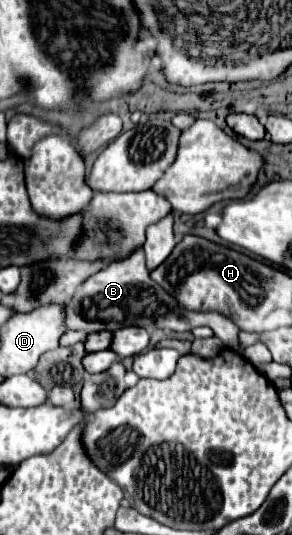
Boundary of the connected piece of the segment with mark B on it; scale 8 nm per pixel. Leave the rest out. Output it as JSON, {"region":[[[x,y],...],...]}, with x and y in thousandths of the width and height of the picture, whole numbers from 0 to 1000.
{"region":[[[462,469],[414,492],[380,492],[360,503],[312,514],[291,529],[271,533],[243,563],[223,566],[223,611],[236,619],[380,619],[387,593],[401,596],[394,604],[421,611],[469,607],[497,615],[545,611],[579,619],[654,619],[682,607],[709,607],[771,641],[771,649],[805,649],[805,634],[818,622],[818,615],[750,585],[661,585],[606,574],[606,563],[586,551],[572,551],[531,525],[517,525],[497,503],[490,469]]]}

